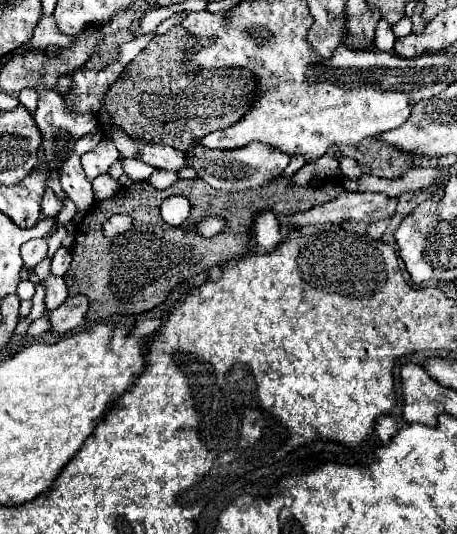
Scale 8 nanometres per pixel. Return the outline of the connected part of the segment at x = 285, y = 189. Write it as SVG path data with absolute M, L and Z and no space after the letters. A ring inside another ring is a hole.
M279 176L263 188L243 194L215 190L203 180L179 179L165 190L157 190L149 182L135 182L131 188L123 188L113 198L95 202L85 214L83 224L77 226L75 244L71 248L71 296L85 294L89 298L89 322L101 322L117 314L125 316L147 312L163 304L179 284L215 266L223 266L245 256L249 248L255 246L255 240L251 240L251 230L261 212L305 212L315 204L339 198L343 192L345 188L337 178L329 178L317 188L295 188L287 178ZM169 196L183 196L191 202L189 220L181 228L169 226L159 214L161 202ZM275 204L281 204L281 208L277 210ZM115 212L127 212L133 218L133 228L131 232L109 240L103 236L101 226ZM207 216L223 216L227 220L227 228L219 236L205 240L197 234L197 224Z

